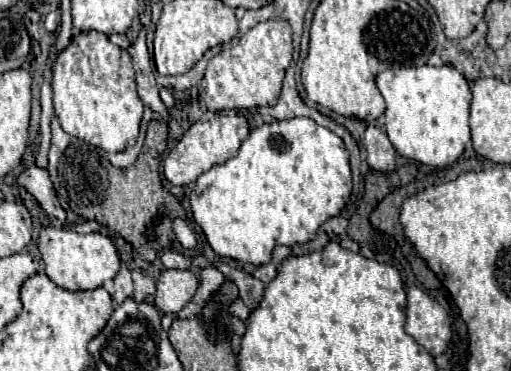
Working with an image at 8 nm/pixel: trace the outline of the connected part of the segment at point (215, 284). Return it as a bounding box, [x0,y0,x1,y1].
[178,267,226,319]

